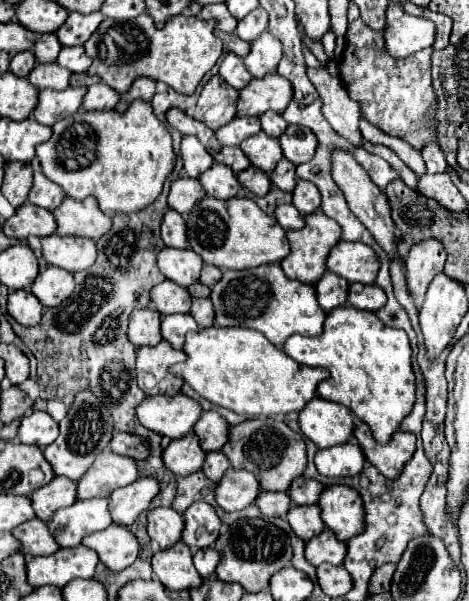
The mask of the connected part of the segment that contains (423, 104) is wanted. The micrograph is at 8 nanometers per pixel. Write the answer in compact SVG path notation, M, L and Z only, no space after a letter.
M358 18L348 24L346 46L340 60L340 80L348 96L360 104L362 116L382 132L402 138L416 150L422 148L424 140L436 142L434 124L428 122L426 112L436 104L436 94L432 90L430 58L432 48L414 52L402 60L386 54L382 44L382 32L366 28Z

